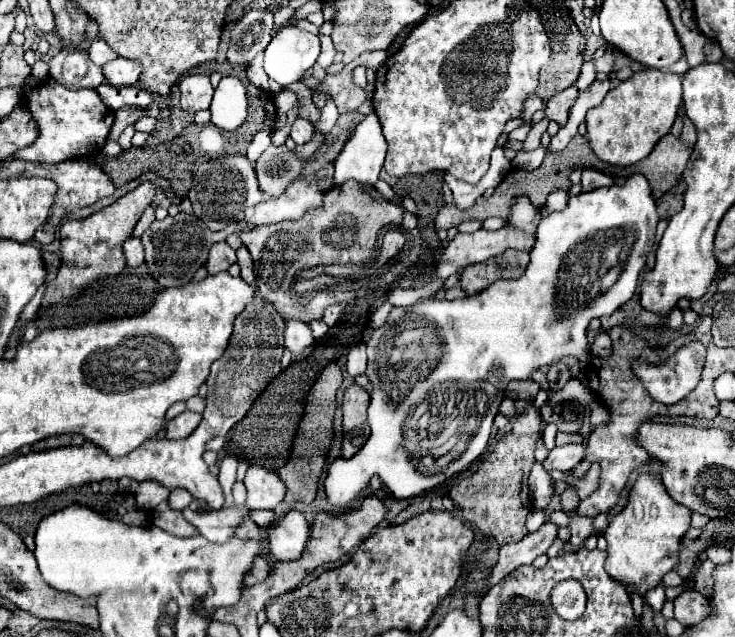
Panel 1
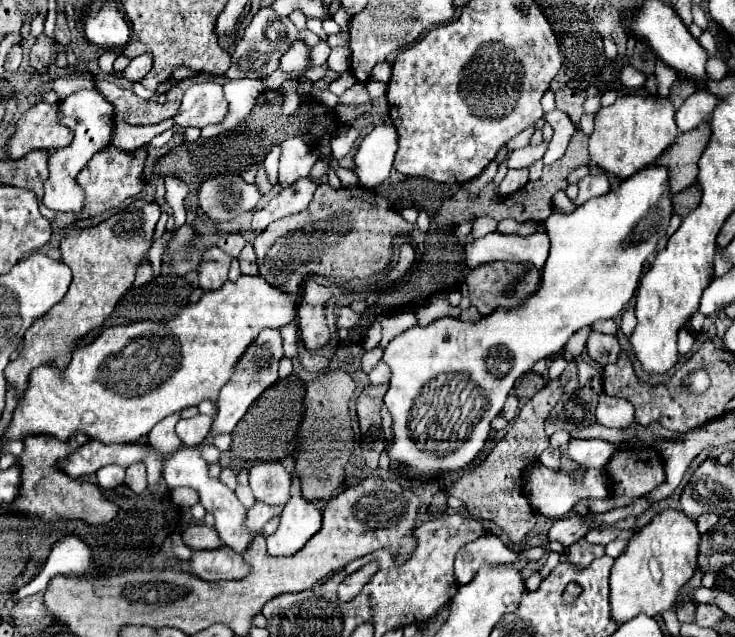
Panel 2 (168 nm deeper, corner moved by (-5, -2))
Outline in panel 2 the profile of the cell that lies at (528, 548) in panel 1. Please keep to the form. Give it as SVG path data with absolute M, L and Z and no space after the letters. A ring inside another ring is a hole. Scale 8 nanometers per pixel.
M566 515L564 519L556 519L546 535L548 541L558 541L564 543L566 547L572 545L574 541L578 541L580 537L584 537L588 533L588 523L584 517L578 515Z

